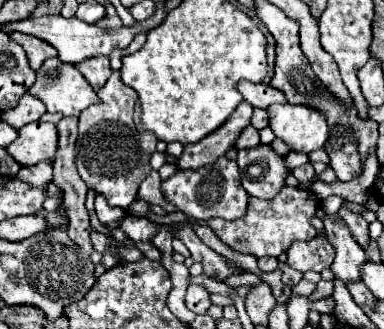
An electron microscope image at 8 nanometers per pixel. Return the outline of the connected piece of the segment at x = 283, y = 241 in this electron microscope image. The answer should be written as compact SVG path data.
M284 186L280 194L272 200L248 198L246 214L238 220L224 220L224 218L210 218L208 226L216 232L216 236L230 248L242 254L260 256L280 256L290 248L294 240L310 240L316 236L316 230L310 226L310 218L318 208L318 198L314 192Z

